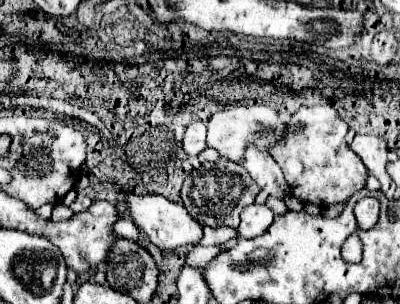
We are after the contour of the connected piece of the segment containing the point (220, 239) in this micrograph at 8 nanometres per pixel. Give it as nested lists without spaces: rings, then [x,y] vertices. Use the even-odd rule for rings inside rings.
[[[204,226],[204,236],[200,238],[200,246],[212,246],[212,244],[224,244],[226,240],[234,238],[236,236],[236,230],[234,228],[226,228],[226,226],[218,226],[218,228],[212,228],[212,226]]]

